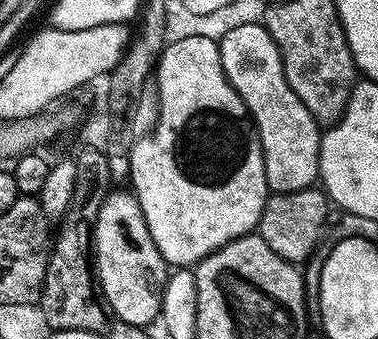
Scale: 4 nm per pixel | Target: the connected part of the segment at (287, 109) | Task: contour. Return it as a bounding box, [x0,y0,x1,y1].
[217,23,320,193]

